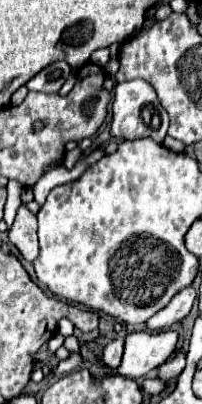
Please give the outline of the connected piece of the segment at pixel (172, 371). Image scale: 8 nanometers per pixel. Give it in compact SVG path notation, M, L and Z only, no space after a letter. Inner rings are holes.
M176 351L166 363L162 363L158 367L158 377L160 379L174 379L174 377L178 377L182 373L184 365L186 365L186 353L184 351Z

